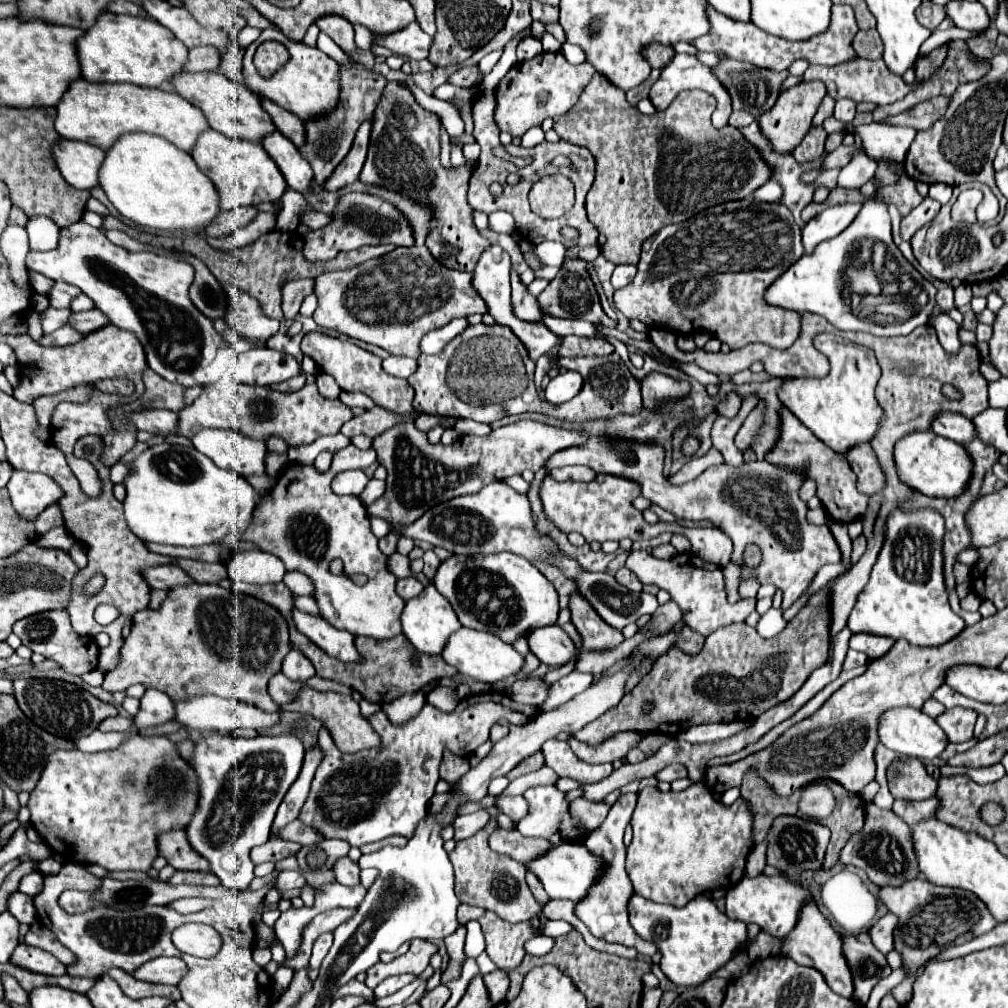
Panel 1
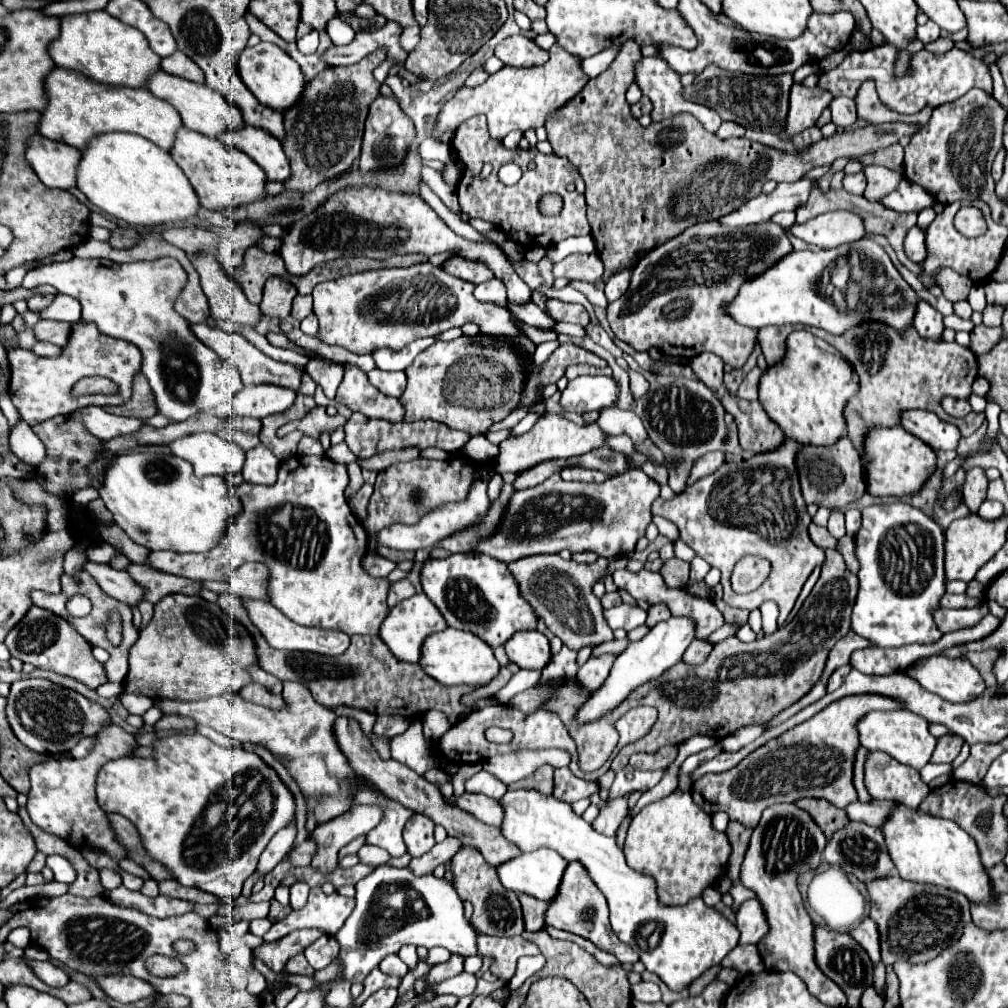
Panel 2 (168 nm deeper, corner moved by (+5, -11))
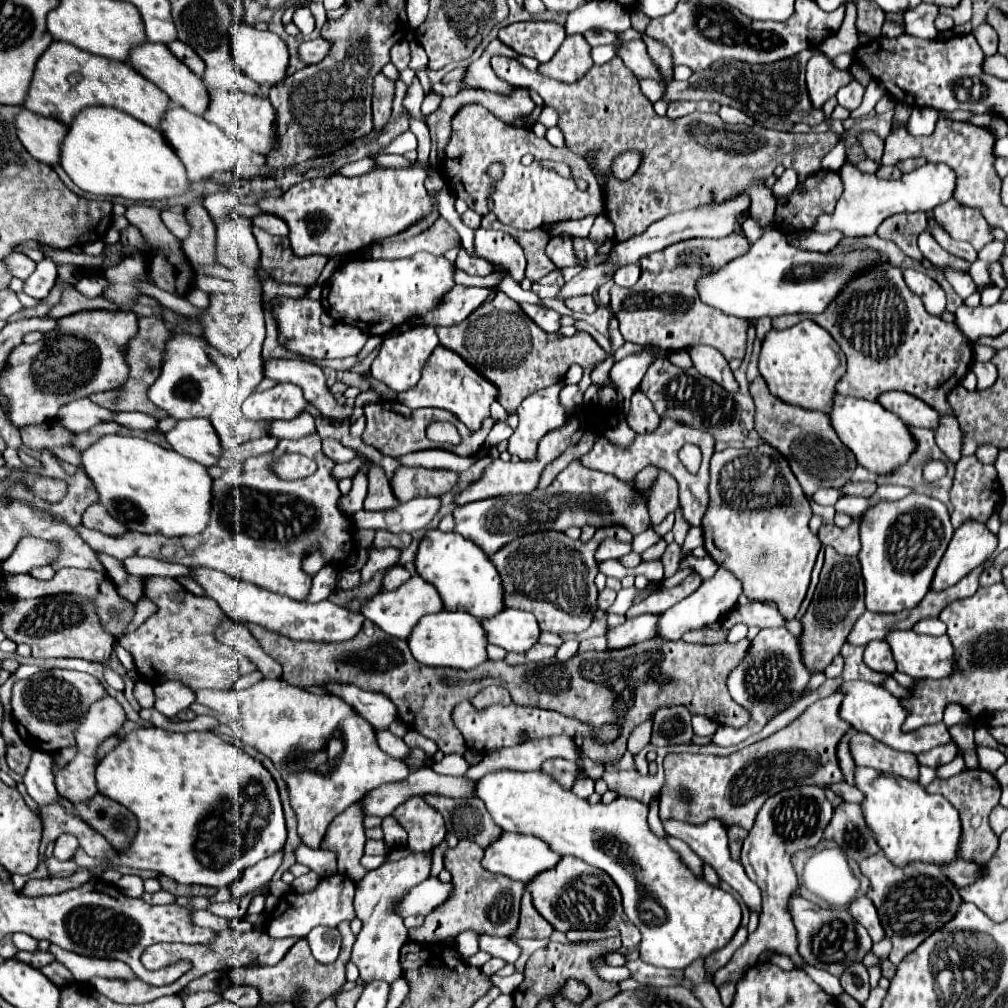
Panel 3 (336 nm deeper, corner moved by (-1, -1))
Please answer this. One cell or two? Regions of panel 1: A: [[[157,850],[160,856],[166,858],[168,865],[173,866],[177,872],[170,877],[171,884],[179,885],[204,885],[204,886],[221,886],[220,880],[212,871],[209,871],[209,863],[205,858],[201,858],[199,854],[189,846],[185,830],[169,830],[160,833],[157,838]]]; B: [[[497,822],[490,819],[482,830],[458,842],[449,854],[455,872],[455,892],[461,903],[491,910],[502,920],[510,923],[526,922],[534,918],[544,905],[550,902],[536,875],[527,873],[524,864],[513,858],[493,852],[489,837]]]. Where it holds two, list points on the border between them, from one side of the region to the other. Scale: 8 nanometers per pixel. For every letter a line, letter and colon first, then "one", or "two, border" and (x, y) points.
A: two, border (177, 871), (193, 870), (209, 871)
B: two, border (527, 873), (524, 876), (525, 884), (533, 898), (542, 907)

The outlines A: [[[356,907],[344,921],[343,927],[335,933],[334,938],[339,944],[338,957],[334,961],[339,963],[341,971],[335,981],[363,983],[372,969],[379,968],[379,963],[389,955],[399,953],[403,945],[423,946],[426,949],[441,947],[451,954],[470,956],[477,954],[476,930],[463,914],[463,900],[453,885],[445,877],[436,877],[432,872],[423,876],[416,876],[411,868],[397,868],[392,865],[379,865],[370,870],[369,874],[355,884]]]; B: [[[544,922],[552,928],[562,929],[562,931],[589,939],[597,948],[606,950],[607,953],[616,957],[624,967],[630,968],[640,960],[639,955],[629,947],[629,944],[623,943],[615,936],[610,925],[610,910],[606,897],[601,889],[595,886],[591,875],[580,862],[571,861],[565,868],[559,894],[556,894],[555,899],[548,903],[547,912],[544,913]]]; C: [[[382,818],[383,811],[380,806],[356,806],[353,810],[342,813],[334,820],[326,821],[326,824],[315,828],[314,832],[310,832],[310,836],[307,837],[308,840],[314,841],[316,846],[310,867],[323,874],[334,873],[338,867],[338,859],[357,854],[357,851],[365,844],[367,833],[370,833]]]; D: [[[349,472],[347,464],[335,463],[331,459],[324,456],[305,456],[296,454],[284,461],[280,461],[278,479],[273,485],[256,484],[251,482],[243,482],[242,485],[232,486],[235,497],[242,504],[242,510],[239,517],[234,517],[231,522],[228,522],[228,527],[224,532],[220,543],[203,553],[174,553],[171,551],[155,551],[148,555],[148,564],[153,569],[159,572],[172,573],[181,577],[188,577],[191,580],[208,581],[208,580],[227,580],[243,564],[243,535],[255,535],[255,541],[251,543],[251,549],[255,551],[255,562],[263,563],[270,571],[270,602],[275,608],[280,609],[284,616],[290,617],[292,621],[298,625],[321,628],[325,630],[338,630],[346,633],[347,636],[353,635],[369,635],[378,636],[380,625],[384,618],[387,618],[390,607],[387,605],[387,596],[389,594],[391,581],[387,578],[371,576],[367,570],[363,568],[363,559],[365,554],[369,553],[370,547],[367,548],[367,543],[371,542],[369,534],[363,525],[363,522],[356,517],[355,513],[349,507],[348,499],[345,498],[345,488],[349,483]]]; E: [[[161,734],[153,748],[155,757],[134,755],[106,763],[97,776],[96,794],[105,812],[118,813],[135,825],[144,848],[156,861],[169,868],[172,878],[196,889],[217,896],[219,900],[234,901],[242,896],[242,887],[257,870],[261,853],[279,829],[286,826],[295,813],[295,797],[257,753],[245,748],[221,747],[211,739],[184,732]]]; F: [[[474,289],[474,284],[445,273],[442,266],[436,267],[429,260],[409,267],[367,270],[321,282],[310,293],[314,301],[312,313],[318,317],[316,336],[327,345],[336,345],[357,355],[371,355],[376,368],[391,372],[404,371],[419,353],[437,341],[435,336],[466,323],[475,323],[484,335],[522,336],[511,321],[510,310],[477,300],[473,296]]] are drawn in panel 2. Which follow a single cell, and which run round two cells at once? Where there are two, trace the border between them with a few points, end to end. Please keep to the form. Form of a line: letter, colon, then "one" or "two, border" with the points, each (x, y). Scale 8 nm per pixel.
A: one
B: one
C: two, border (365, 836), (357, 836), (344, 845), (337, 852), (338, 858)
D: one
E: one
F: two, border (434, 337), (417, 338), (399, 350), (387, 347), (379, 348), (372, 356)

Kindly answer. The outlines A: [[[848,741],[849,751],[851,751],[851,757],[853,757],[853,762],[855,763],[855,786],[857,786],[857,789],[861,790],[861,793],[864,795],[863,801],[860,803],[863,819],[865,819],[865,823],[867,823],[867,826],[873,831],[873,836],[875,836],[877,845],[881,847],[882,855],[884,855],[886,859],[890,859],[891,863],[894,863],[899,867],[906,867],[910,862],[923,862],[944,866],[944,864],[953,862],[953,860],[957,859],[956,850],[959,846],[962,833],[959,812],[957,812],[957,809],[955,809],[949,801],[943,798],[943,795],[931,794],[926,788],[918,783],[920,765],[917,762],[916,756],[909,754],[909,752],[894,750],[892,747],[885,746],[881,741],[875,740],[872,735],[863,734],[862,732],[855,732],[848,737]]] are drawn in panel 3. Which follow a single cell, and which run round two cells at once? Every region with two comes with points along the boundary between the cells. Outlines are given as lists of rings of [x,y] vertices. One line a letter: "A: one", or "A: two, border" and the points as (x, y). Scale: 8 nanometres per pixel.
A: two, border (855, 766), (871, 766), (881, 773), (894, 774), (917, 781)

